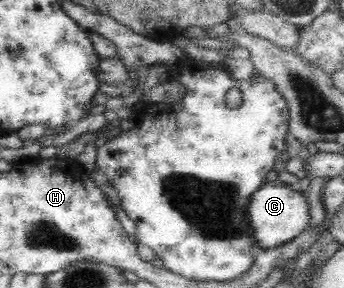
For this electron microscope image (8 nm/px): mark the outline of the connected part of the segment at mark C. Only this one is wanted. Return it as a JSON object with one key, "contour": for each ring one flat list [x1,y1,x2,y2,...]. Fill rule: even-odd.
{"contour":[[282,181,265,182,252,195,249,209,250,221,261,248,268,249,284,244,296,238,306,227,310,226,310,206,297,186,288,185]]}

